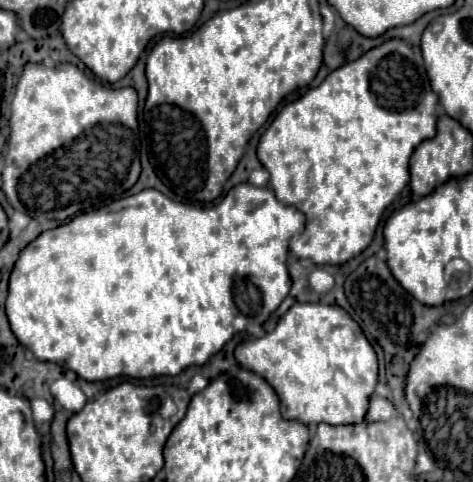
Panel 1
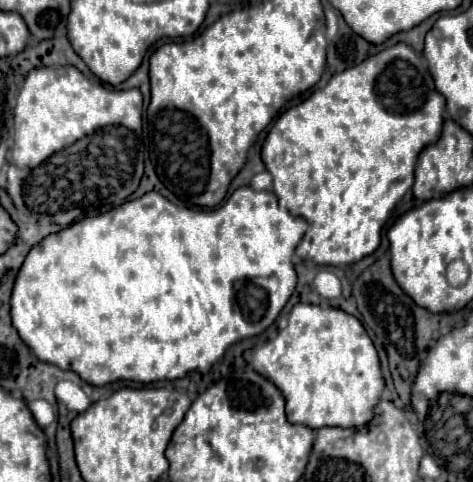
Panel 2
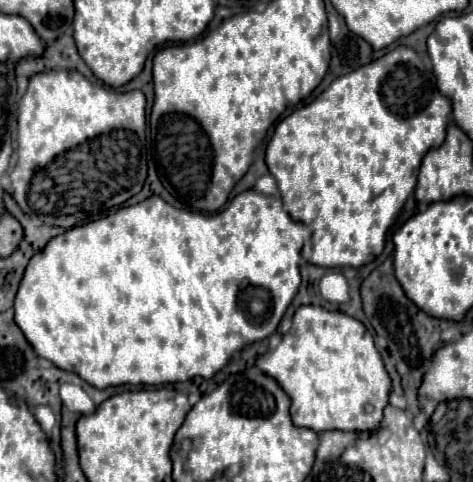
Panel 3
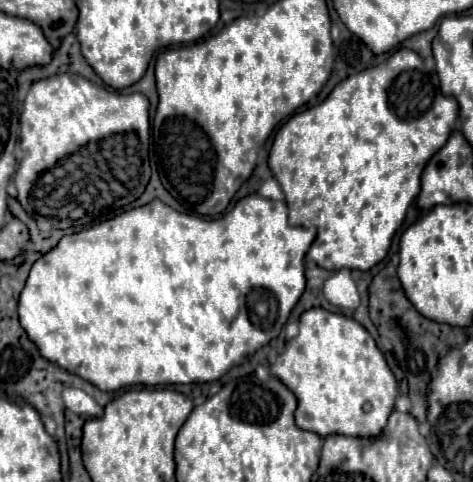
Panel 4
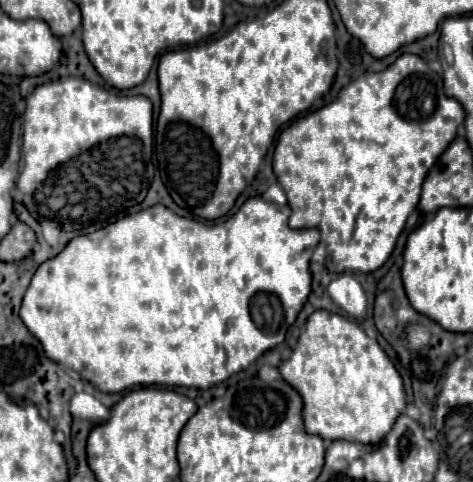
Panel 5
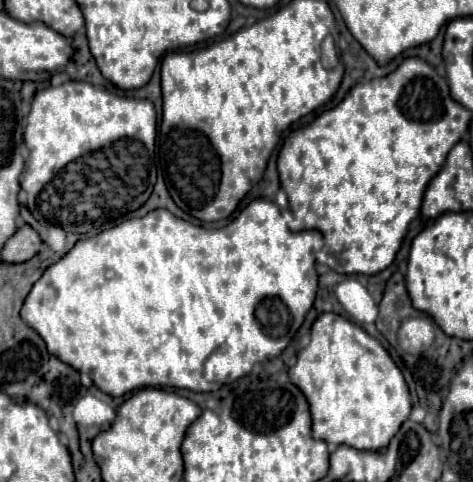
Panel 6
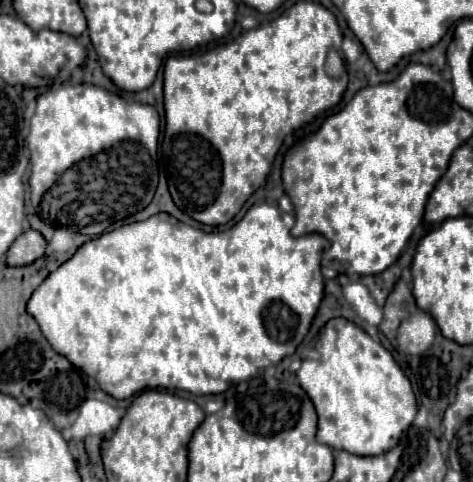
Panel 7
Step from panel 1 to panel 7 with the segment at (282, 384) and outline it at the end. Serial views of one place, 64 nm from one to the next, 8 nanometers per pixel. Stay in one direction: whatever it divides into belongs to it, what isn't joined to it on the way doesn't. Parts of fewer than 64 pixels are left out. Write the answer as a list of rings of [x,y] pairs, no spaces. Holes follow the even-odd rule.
[[[344,318],[330,320],[318,338],[318,358],[304,360],[302,368],[298,370],[298,382],[308,392],[310,400],[318,412],[318,442],[330,446],[332,450],[340,452],[346,450],[356,456],[380,456],[392,450],[400,436],[412,426],[418,404],[412,390],[410,380],[400,370],[392,354],[378,342],[374,342],[362,328],[354,326]]]

